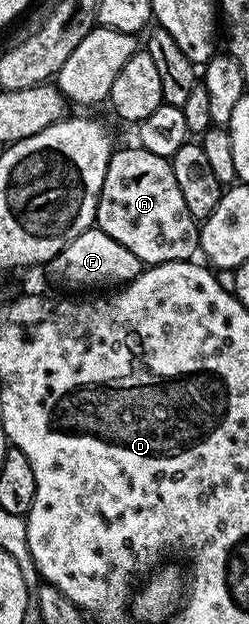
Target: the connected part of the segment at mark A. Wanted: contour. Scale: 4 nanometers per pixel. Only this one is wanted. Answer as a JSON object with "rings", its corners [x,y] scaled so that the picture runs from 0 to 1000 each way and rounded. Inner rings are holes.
{"rings":[[[562,232],[450,240],[390,322],[378,362],[438,373],[454,386],[486,386],[486,393],[502,393],[502,399],[518,399],[518,405],[582,425],[731,421],[799,402],[803,359],[759,341],[759,329],[743,329],[743,314],[711,296],[711,284],[695,284],[683,253],[590,244]]]}

